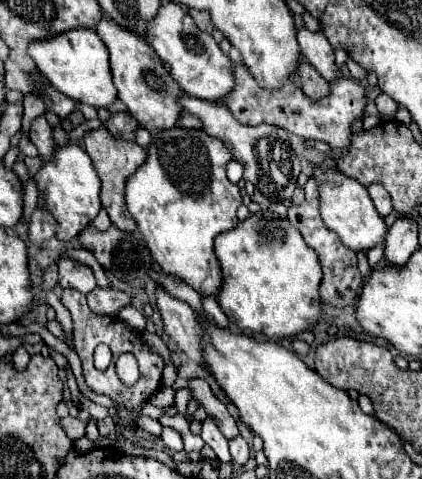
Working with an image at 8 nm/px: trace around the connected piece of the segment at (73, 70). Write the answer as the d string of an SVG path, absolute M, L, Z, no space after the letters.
M73 29L49 41L35 41L33 45L29 45L29 55L35 59L45 79L49 79L49 83L57 91L71 99L87 103L95 109L109 109L117 99L117 89L113 85L109 67L109 51L95 29Z

